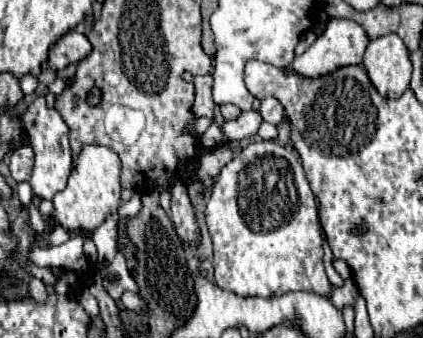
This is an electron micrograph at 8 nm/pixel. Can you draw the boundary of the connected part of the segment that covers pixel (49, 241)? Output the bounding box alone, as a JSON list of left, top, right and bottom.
[35,227,69,247]

